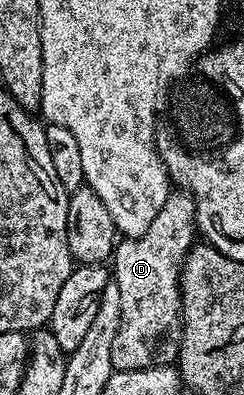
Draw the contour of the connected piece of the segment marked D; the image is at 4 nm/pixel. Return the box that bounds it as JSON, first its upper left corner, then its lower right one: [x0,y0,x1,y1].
[111,190,198,371]

